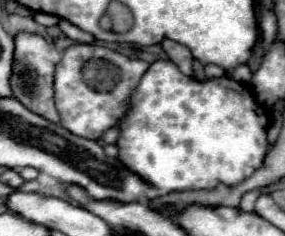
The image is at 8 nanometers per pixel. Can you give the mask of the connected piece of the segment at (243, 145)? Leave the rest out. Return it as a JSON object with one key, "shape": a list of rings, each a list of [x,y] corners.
{"shape":[[[155,61],[143,75],[131,103],[131,111],[119,125],[123,129],[123,135],[117,141],[119,159],[143,181],[151,183],[163,193],[183,189],[211,189],[217,183],[235,185],[247,179],[263,163],[263,155],[269,147],[269,111],[263,111],[263,107],[257,109],[249,87],[229,79],[227,75],[209,81],[195,81],[185,77],[171,61]]]}

